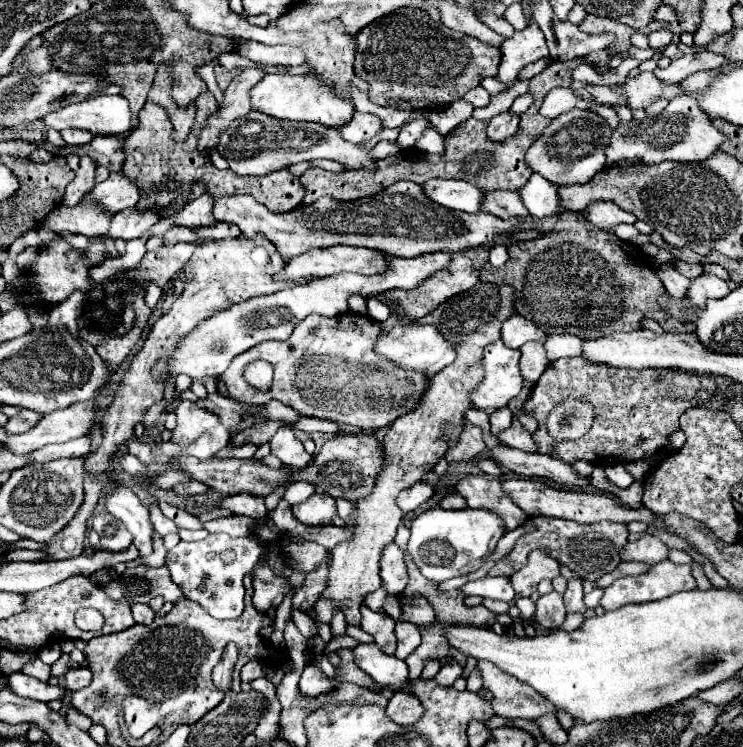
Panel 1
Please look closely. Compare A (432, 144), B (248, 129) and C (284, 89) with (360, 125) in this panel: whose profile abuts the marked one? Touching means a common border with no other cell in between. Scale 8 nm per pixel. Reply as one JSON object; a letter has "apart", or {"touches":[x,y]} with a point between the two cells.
{"A":"apart","B":{"touches":[346,139]},"C":{"touches":[349,121]}}

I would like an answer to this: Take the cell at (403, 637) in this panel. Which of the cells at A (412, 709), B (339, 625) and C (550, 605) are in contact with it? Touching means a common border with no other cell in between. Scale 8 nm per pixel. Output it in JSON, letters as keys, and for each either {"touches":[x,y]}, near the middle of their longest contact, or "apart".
{"A":"apart","B":"apart","C":"apart"}

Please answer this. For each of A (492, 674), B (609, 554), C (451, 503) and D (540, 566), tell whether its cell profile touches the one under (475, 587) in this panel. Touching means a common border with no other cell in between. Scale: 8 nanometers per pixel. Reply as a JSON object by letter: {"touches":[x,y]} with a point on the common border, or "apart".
{"A":"apart","B":{"touches":[499,575]},"C":"apart","D":{"touches":[511,585]}}

